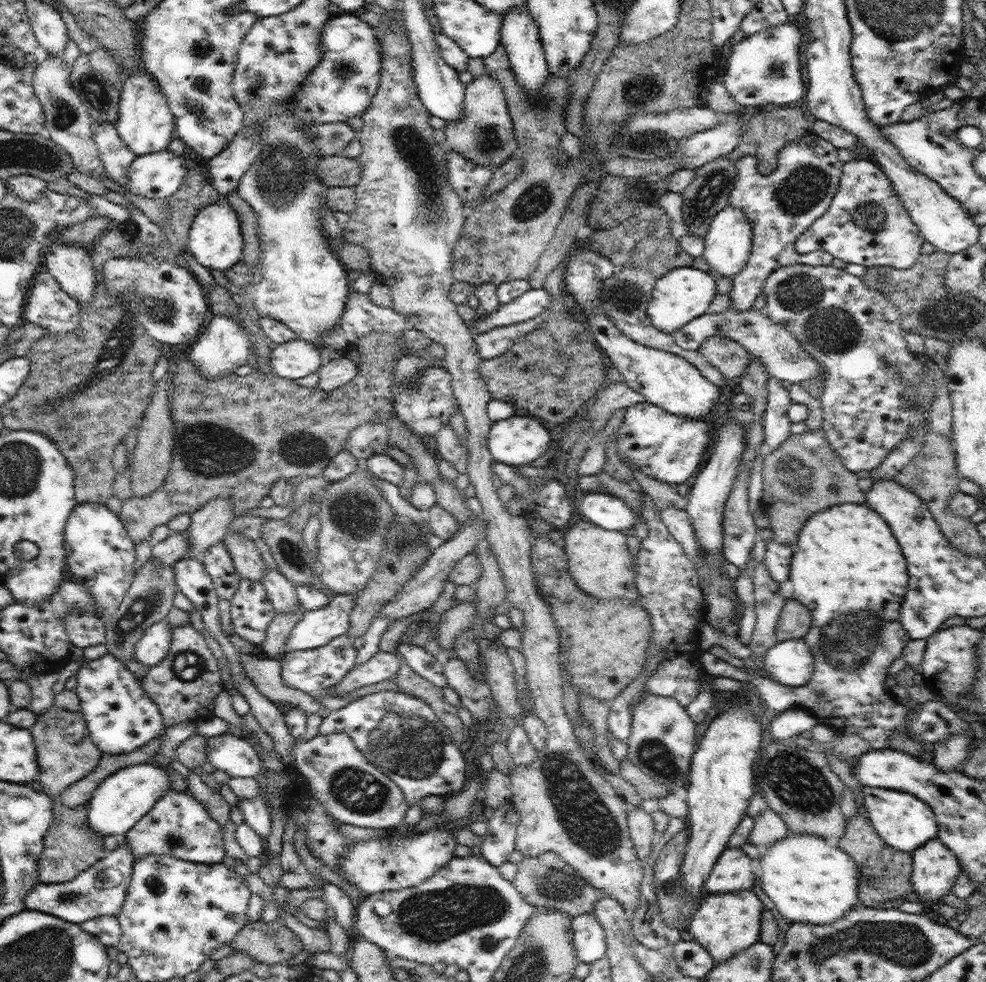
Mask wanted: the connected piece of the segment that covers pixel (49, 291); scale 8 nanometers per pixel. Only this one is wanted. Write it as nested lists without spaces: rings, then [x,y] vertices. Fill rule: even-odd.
[[[42,268],[33,279],[31,290],[29,291],[23,311],[23,321],[33,322],[45,328],[46,331],[52,333],[70,333],[72,329],[80,327],[80,304],[74,301],[62,288],[59,286],[46,269]]]

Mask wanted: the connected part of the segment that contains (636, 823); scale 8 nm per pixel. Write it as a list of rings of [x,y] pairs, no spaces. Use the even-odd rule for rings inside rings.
[[[630,806],[627,812],[627,825],[629,826],[630,839],[634,844],[637,858],[642,862],[651,854],[653,837],[655,836],[654,822],[650,814],[642,806]]]

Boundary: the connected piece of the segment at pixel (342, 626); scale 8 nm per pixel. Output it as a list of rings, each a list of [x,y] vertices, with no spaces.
[[[338,594],[329,598],[326,607],[306,610],[286,640],[286,651],[315,649],[328,644],[335,636],[350,631],[349,614],[357,595]]]

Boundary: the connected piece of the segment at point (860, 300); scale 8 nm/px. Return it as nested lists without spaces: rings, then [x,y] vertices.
[[[796,263],[790,266],[780,266],[771,272],[768,279],[764,281],[762,294],[766,296],[766,306],[763,308],[762,312],[770,316],[776,323],[784,325],[784,329],[788,330],[788,332],[792,333],[792,335],[800,341],[800,345],[806,349],[806,353],[810,353],[812,357],[817,358],[817,362],[820,362],[821,366],[825,367],[825,379],[819,398],[822,403],[822,410],[824,411],[822,429],[826,433],[826,438],[832,450],[838,454],[842,464],[848,470],[855,473],[860,470],[874,471],[878,468],[878,465],[884,462],[884,459],[888,457],[888,453],[892,453],[892,449],[896,449],[896,447],[902,443],[902,439],[908,438],[912,425],[916,425],[916,427],[920,428],[920,425],[924,423],[924,417],[926,417],[926,412],[920,410],[918,404],[916,404],[916,408],[912,408],[912,402],[906,398],[906,391],[910,390],[910,387],[918,388],[918,385],[920,385],[921,374],[925,372],[925,367],[908,349],[901,327],[900,309],[897,309],[880,290],[866,285],[862,277],[854,276],[849,274],[845,268],[834,268],[832,265],[808,266]]]

